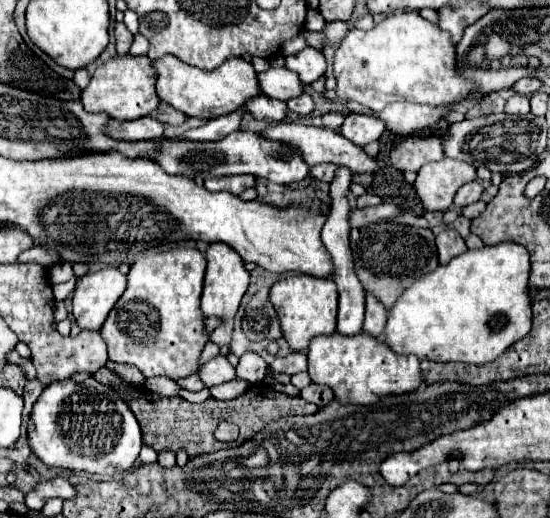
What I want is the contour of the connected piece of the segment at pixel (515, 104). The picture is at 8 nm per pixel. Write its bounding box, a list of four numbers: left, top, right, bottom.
[505,95,529,115]

